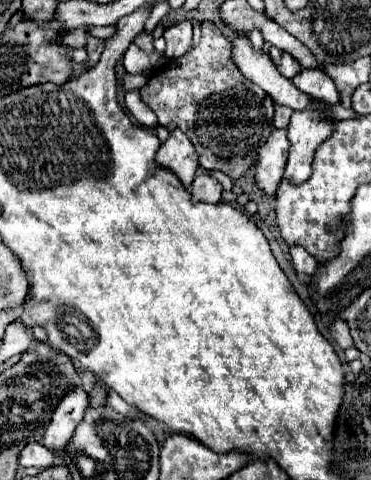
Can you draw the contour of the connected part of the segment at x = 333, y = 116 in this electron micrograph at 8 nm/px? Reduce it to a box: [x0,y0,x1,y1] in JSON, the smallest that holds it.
[285,102,355,184]

